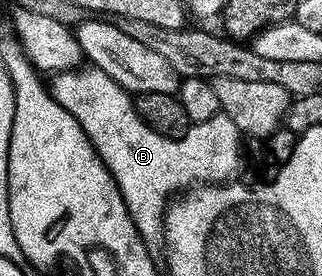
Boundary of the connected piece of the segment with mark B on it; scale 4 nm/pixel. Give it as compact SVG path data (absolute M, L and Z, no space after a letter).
M81 66L78 68L73 68L71 72L55 73L55 75L51 77L51 80L50 91L53 99L59 102L70 114L74 114L74 118L78 122L78 126L82 126L82 130L88 135L88 140L94 146L94 150L102 158L104 165L106 165L110 170L110 174L114 178L114 182L122 194L122 198L126 202L126 210L130 214L130 218L134 222L134 226L138 230L138 234L144 239L144 243L149 246L155 246L155 244L159 245L161 241L163 241L164 213L173 197L175 197L177 194L183 193L185 190L191 189L196 185L203 186L205 184L218 184L221 182L231 181L233 177L235 177L232 175L234 175L235 172L240 168L240 160L242 164L242 135L238 126L236 126L228 116L217 114L210 118L206 118L205 121L200 123L193 123L191 127L189 127L188 133L186 133L185 136L179 136L179 138L175 140L174 138L163 136L162 134L158 134L156 131L154 131L153 128L138 114L135 99L133 99L130 93L122 86L118 86L118 82L114 82L100 68Z

